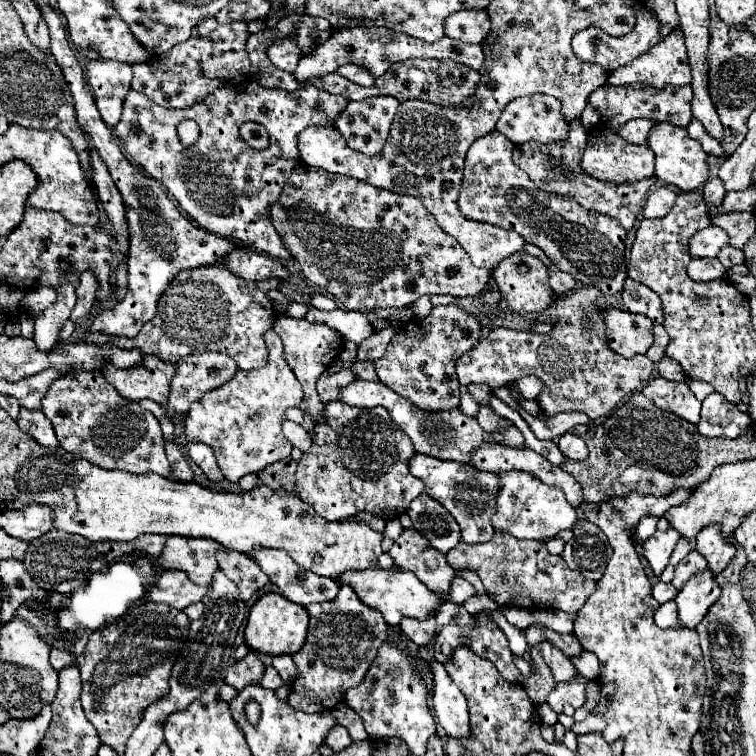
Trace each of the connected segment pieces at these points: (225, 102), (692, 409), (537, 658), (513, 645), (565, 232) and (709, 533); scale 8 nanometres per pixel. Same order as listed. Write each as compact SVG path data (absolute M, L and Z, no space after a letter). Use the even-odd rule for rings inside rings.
M258 83L248 87L220 87L204 103L186 109L166 109L142 93L130 91L114 133L128 157L158 179L202 229L238 239L270 257L290 259L292 255L282 245L270 221L270 207L280 197L288 175L300 161L300 131L310 125L332 125L344 107L348 107L348 99L318 87L302 87L298 91L268 89ZM182 119L196 119L200 125L200 139L190 147L182 147L176 137L176 125ZM244 121L256 121L268 129L270 147L266 151L256 151L242 141L238 127Z
M670 381L670 413L690 421L700 421L700 401L690 393L690 387L684 381Z
M532 649L532 661L536 663L536 677L530 677L524 681L524 689L528 693L528 697L540 705L540 703L546 703L546 697L548 693L554 689L556 681L552 679L552 671L548 671L548 665L542 661L542 655L540 651Z
M490 611L490 617L492 617L492 619L498 623L498 627L508 635L508 643L510 643L510 649L512 649L514 657L522 657L522 655L530 649L526 637L524 637L524 631L520 631L520 629L514 627L514 625L510 625L500 611Z
M492 131L472 143L464 163L460 211L474 221L486 221L520 233L526 243L540 247L554 265L574 275L580 285L600 287L606 295L620 293L626 281L624 241L626 231L608 215L584 211L574 199L550 195L538 189L532 179L512 161L514 143L500 131Z
M708 525L704 527L694 541L696 549L708 559L708 567L714 575L724 571L724 567L734 559L736 555L736 545L724 537L720 531L720 525Z

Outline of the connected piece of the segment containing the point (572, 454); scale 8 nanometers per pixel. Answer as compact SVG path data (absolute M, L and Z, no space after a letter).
M564 433L558 441L558 447L560 451L570 457L570 459L576 459L576 461L582 461L588 457L588 445L586 441L580 437L580 435L574 435L574 433Z

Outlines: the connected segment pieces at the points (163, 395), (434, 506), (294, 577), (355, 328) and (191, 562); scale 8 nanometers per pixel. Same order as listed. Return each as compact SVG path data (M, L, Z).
M144 355L144 367L130 367L128 371L120 371L118 367L104 367L102 375L108 377L108 383L112 383L124 399L152 399L156 403L164 403L168 399L174 365L164 363L154 355Z
M426 493L418 495L410 507L408 515L414 523L414 529L420 531L440 553L448 553L460 541L460 527L448 511L436 503Z
M254 549L250 553L270 581L280 589L284 597L294 603L310 605L336 599L340 585L332 579L324 579L312 571L304 571L294 559L280 549Z
M308 307L308 313L304 319L312 323L328 323L332 329L340 331L346 341L352 341L356 345L360 345L364 339L374 335L374 329L368 323L366 315L358 311L342 311L342 309L320 311L316 307Z
M172 535L166 539L160 555L164 569L180 569L190 575L196 585L210 585L216 571L214 551L220 547L214 539L184 539Z

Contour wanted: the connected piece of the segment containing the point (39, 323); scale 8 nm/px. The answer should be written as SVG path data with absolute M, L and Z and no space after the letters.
M60 281L60 287L56 289L58 293L58 301L44 309L42 313L34 315L34 343L40 351L52 351L52 347L58 347L60 339L60 331L64 327L64 323L70 317L70 311L76 303L76 291L72 283Z

